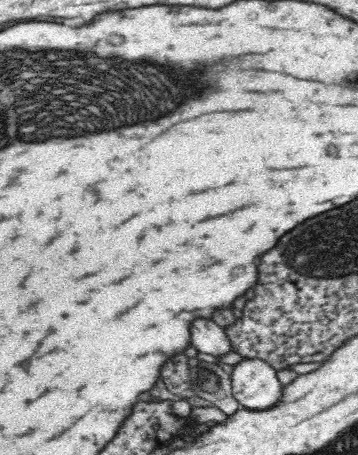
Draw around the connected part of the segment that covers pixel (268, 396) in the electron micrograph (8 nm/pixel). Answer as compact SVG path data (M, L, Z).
M245 357L235 363L231 383L235 399L247 409L267 409L281 399L283 385L277 381L275 369L263 359Z

